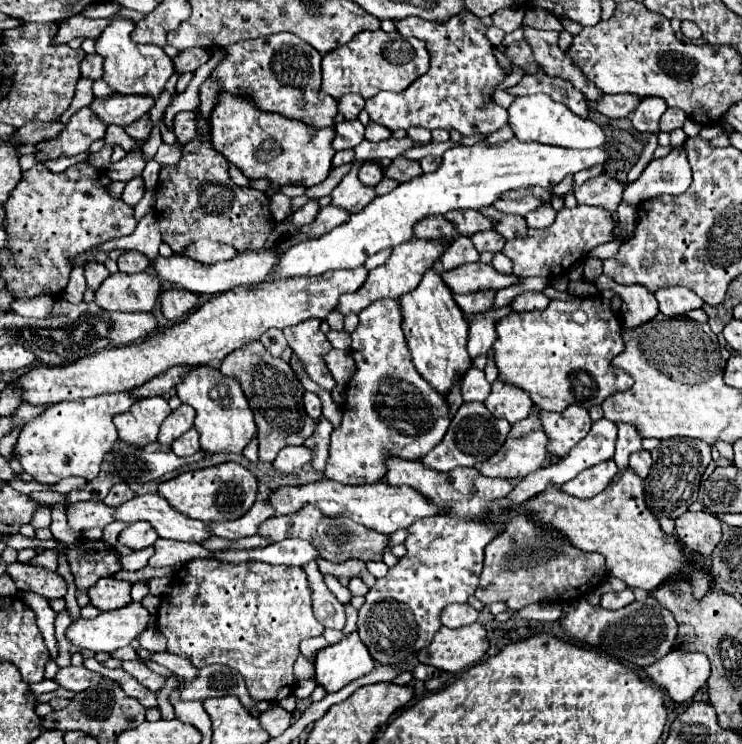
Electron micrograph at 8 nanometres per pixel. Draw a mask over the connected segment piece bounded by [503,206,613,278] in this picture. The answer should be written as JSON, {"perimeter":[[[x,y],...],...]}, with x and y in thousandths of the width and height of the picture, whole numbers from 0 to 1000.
{"perimeter":[[[778,277],[772,282],[759,280],[751,285],[751,293],[740,306],[732,306],[732,309],[713,306],[708,320],[681,325],[678,341],[689,347],[691,366],[697,371],[740,374],[745,363],[759,360],[764,366],[775,352],[788,349],[796,333],[823,323],[823,312],[826,312],[826,290],[810,280],[799,280],[799,277]]]}

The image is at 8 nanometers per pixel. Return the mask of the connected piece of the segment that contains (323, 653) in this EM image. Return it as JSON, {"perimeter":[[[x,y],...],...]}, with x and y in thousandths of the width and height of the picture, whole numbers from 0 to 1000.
{"perimeter":[[[476,849],[460,863],[430,874],[425,884],[427,919],[441,930],[454,930],[473,914],[487,911],[503,901],[503,884],[497,882],[484,852]]]}

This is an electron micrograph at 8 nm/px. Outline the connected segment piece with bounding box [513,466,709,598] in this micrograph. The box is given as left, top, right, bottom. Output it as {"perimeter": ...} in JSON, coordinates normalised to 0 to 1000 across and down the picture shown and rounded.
{"perimeter":[[[850,626],[799,669],[780,672],[756,656],[743,656],[740,651],[737,661],[729,661],[721,667],[721,672],[710,672],[710,677],[694,677],[691,688],[710,694],[718,704],[748,710],[786,742],[805,742],[815,747],[818,766],[837,777],[848,790],[867,790],[869,796],[877,796],[894,780],[910,772],[923,772],[934,782],[934,796],[939,804],[945,804],[956,790],[953,774],[926,755],[926,747],[920,747],[920,734],[912,731],[910,720],[891,715],[885,696],[877,694],[869,680],[867,645],[850,634]]]}

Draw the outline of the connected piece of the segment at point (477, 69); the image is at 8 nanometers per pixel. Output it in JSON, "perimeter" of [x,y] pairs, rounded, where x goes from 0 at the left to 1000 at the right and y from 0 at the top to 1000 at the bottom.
{"perimeter":[[[621,16],[616,22],[611,22],[605,30],[597,32],[586,32],[586,30],[575,30],[567,24],[543,24],[535,30],[535,43],[543,48],[559,48],[559,51],[570,51],[570,56],[575,59],[575,70],[581,75],[581,89],[578,94],[559,108],[549,121],[532,126],[532,124],[511,124],[508,129],[503,129],[500,134],[492,134],[492,151],[497,153],[497,159],[524,175],[549,175],[554,169],[567,169],[575,175],[619,175],[621,183],[659,183],[662,177],[678,172],[686,167],[686,151],[675,142],[670,142],[664,137],[664,124],[667,118],[683,105],[683,97],[673,89],[667,73],[664,73],[664,59],[656,54],[656,35],[651,32],[648,24],[643,24],[635,16]]]}

